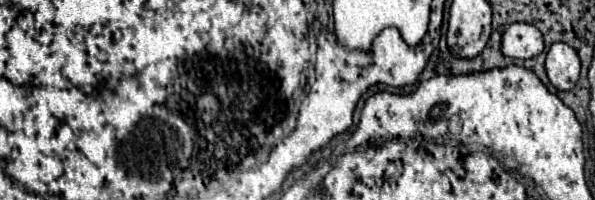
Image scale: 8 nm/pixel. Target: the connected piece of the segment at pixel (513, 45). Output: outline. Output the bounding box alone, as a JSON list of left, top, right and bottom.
[500,24,544,60]

